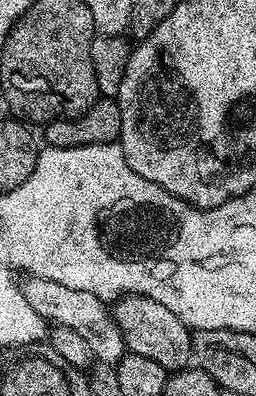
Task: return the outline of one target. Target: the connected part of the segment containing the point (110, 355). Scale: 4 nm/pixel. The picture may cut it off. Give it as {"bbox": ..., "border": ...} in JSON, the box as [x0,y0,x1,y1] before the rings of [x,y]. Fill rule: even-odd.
{"bbox":[21,275,127,366],"border":[[[28,275],[26,279],[21,284],[23,293],[29,306],[33,306],[39,316],[54,325],[69,326],[77,334],[81,334],[81,338],[89,342],[89,350],[98,363],[115,366],[122,359],[127,352],[127,343],[123,341],[112,309],[104,301],[92,292],[73,290],[69,286],[61,286],[61,282],[49,282],[40,276]]]}

